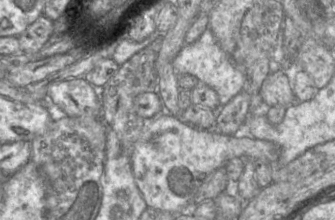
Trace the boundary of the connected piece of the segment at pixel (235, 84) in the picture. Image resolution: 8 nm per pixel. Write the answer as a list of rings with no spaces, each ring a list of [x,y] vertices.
[[[208,27],[196,42],[183,46],[172,61],[172,65],[176,75],[193,75],[200,82],[211,87],[217,93],[221,106],[228,103],[245,86],[244,67],[234,64],[230,56],[222,50]]]

